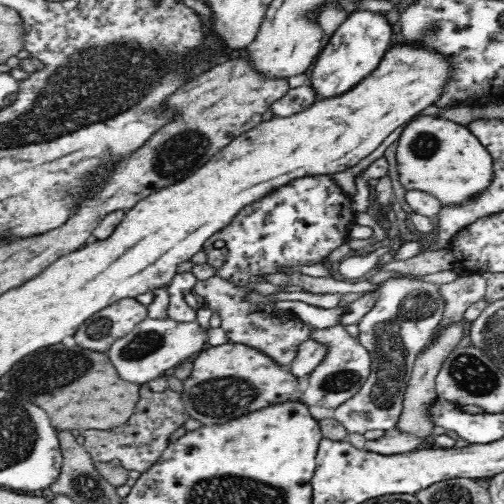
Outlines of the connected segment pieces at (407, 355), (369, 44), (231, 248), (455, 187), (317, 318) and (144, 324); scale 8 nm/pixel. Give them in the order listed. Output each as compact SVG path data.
M399 275L387 278L375 288L374 306L357 324L357 339L370 355L370 372L360 391L335 412L335 420L349 433L397 428L404 411L406 387L416 357L426 348L446 312L441 284Z
M355 12L350 18L338 26L329 40L329 45L323 48L322 53L314 62L314 68L310 72L309 85L315 94L317 101L326 98L336 98L351 91L354 86L360 84L366 76L372 74L382 61L386 50L396 40L392 34L390 25L385 16L373 12Z
M311 174L293 178L287 183L270 190L270 194L264 194L264 198L247 204L226 226L206 239L201 250L216 276L232 286L252 291L254 284L268 282L268 276L280 274L284 268L325 263L329 254L338 250L346 240L350 240L350 228L356 223L358 212L352 207L354 197L338 186L333 174Z
M420 114L403 126L397 141L399 179L407 190L420 190L432 194L442 205L453 205L490 186L492 157L464 125L444 117Z
M284 300L274 304L283 313L295 314L308 325L326 328L334 326L344 307L332 307L330 309L318 309L302 300Z
M148 317L122 338L116 339L105 354L120 380L143 385L156 379L168 368L176 368L186 358L204 350L206 347L202 344L207 340L207 331L208 329L202 328L197 322L176 322L171 318L158 320Z

